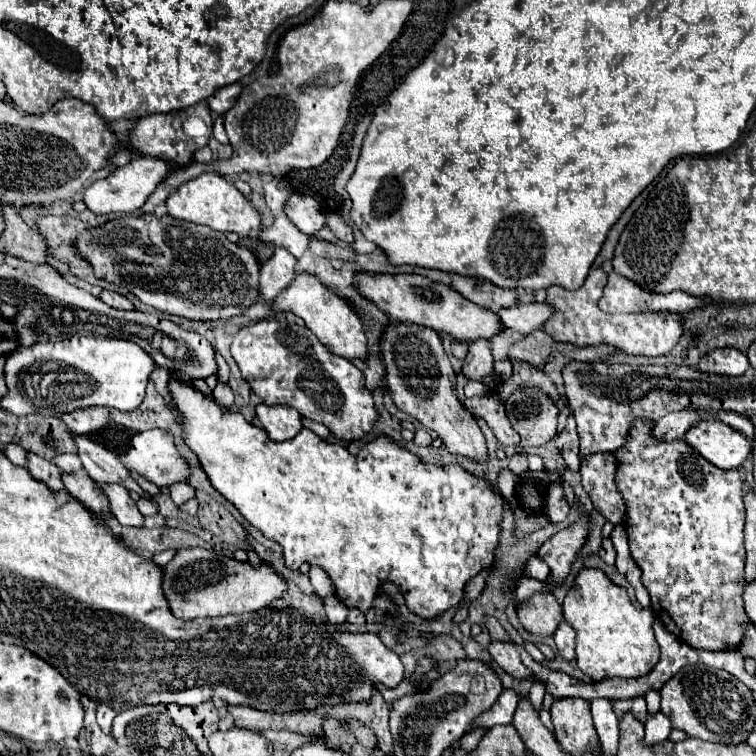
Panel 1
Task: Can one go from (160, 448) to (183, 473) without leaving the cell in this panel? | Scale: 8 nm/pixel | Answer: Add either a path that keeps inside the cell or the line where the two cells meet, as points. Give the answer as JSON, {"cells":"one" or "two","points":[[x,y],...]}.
{"cells":"one","points":[[169,462]]}

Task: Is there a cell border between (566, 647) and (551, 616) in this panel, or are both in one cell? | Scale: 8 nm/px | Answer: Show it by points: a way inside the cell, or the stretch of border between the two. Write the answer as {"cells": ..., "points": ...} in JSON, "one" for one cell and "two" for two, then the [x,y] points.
{"cells":"two","points":[[552,636],[554,635],[554,632],[556,632],[557,627],[564,620]]}

